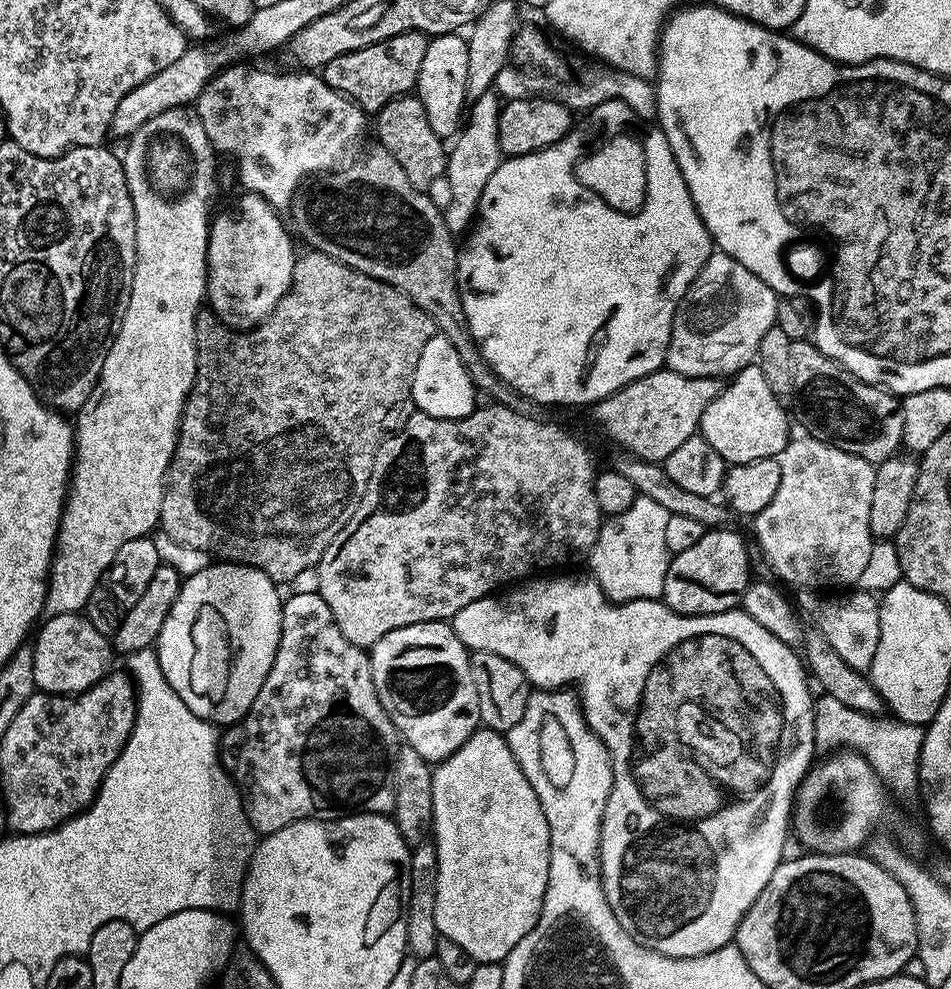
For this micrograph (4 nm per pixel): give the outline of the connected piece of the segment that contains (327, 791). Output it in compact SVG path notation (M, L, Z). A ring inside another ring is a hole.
M319 592L314 594L291 594L283 601L280 609L280 641L278 642L278 650L274 654L274 662L270 666L270 674L266 674L266 682L262 682L262 690L258 690L258 698L254 698L254 702L250 706L250 710L246 715L237 720L235 724L225 727L222 735L218 740L218 747L220 749L220 763L223 764L225 772L229 773L236 785L240 790L240 800L244 803L244 812L248 815L248 820L251 822L253 828L257 833L267 834L274 830L282 830L282 826L290 826L290 822L298 822L299 820L314 820L317 818L327 817L329 814L351 814L354 812L379 812L381 814L391 813L394 809L394 786L392 779L396 773L396 755L400 753L400 746L402 740L398 735L395 726L392 724L392 719L386 714L386 710L382 706L382 702L376 693L374 686L374 674L372 673L372 658L365 649L354 646L342 634L342 630L338 630L338 626L334 622L334 614L330 614L330 606L326 606L326 602L320 597Z

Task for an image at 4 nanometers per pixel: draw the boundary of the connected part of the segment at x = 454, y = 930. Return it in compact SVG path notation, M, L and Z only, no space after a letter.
M481 727L468 739L461 748L450 758L439 761L435 765L432 781L434 782L434 818L432 819L432 830L434 843L438 854L438 894L434 902L434 922L438 922L438 930L443 939L450 942L458 942L470 958L474 958L477 964L499 964L504 961L534 930L534 926L540 917L544 895L548 889L548 871L550 870L550 826L546 822L546 814L538 802L538 794L534 794L534 786L526 778L526 774L520 768L520 763L514 758L507 739L501 733L492 731L491 728Z

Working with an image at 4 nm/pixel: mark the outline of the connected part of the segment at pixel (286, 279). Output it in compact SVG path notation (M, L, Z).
M244 192L237 198L236 204L230 205L220 217L217 215L211 221L208 229L208 291L206 293L206 300L210 305L211 311L215 312L218 319L233 330L251 330L256 325L261 324L274 310L274 306L278 306L278 302L288 293L288 287L294 274L294 266L298 259L298 252L292 249L292 240L288 237L288 232L284 229L280 216L281 213L277 209L272 208L263 198L257 196L255 192Z

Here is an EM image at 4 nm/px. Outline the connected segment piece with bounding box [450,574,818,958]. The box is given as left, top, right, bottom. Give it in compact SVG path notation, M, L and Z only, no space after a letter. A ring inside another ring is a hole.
M544 574L531 582L520 582L507 590L501 591L499 594L485 596L484 599L478 602L470 602L470 606L466 610L458 610L458 614L452 617L450 621L452 629L458 634L458 638L464 643L465 648L469 650L483 650L490 654L502 654L502 658L514 662L526 674L526 678L530 681L533 689L564 690L571 685L568 683L571 682L572 676L574 679L580 680L578 699L588 717L588 725L599 736L601 742L608 747L608 759L612 762L612 793L608 795L608 801L604 807L602 826L600 827L600 877L604 883L604 893L610 902L610 910L614 910L618 922L622 922L624 929L639 944L646 946L650 950L661 952L670 958L698 958L702 954L710 954L722 946L733 943L736 927L742 922L746 910L750 910L750 906L754 906L758 894L762 894L762 890L766 890L766 882L770 882L774 870L782 860L782 846L790 839L792 801L796 799L798 786L803 782L805 774L808 773L808 769L814 763L812 755L817 755L818 752L816 747L816 727L812 721L814 692L804 688L804 678L806 679L805 663L798 655L795 647L782 642L778 638L774 638L774 634L770 634L770 630L765 630L763 626L758 626L754 622L754 618L751 620L736 620L736 616L732 611L728 612L728 620L703 620L701 616L677 616L674 610L670 610L668 605L660 600L645 600L642 606L614 606L613 601L605 597L604 591L601 590L599 584L595 582L580 584L580 580L576 576L556 575L560 574Z

